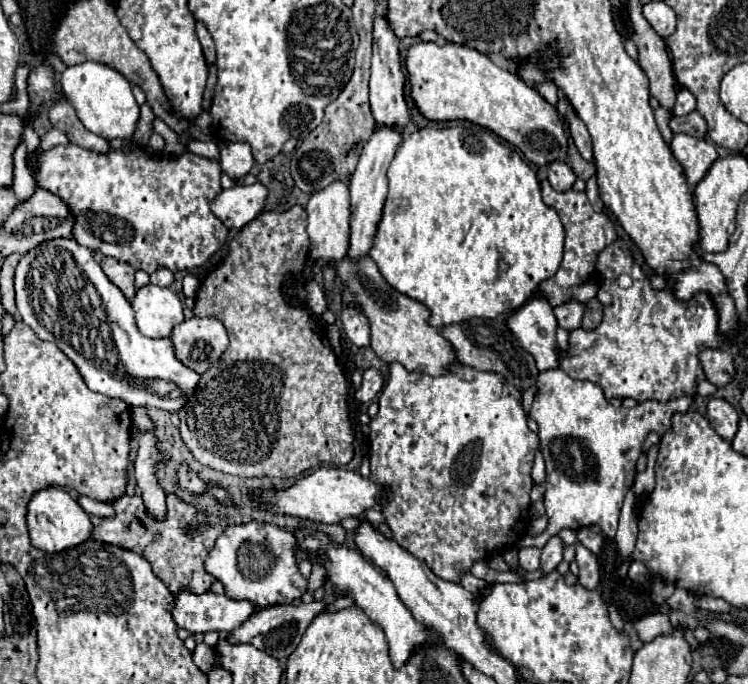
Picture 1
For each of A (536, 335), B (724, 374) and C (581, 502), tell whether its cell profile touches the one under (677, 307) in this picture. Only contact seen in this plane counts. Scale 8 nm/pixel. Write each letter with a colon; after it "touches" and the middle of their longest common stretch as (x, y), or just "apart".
A: touches (559, 359)
B: touches (700, 361)
C: touches (586, 380)

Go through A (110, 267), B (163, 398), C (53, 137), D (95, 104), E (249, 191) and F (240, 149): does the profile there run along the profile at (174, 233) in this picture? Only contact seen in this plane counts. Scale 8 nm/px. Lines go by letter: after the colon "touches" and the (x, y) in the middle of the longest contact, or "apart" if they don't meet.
A: touches (115, 259)
B: touches (81, 244)
C: touches (54, 146)
D: touches (120, 138)
E: touches (214, 214)
F: touches (220, 164)

